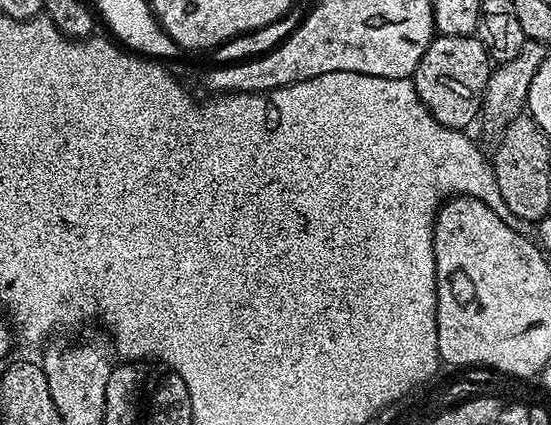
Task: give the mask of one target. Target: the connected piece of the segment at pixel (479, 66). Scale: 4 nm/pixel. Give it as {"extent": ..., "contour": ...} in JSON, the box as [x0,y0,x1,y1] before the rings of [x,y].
{"extent":[413,36,493,130],"contour":[[[478,36],[440,37],[421,55],[413,74],[415,90],[421,103],[441,123],[450,129],[466,130],[480,116],[483,98],[489,92],[493,62],[487,46]]]}

